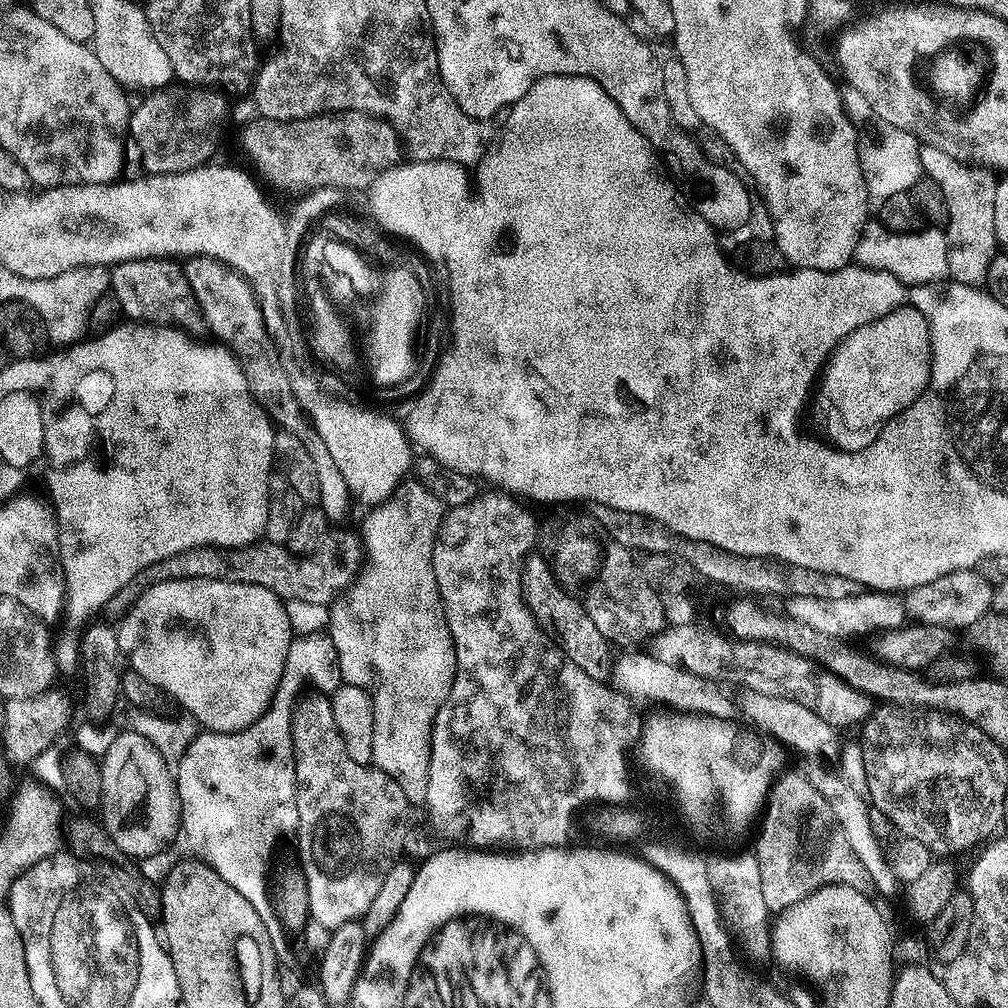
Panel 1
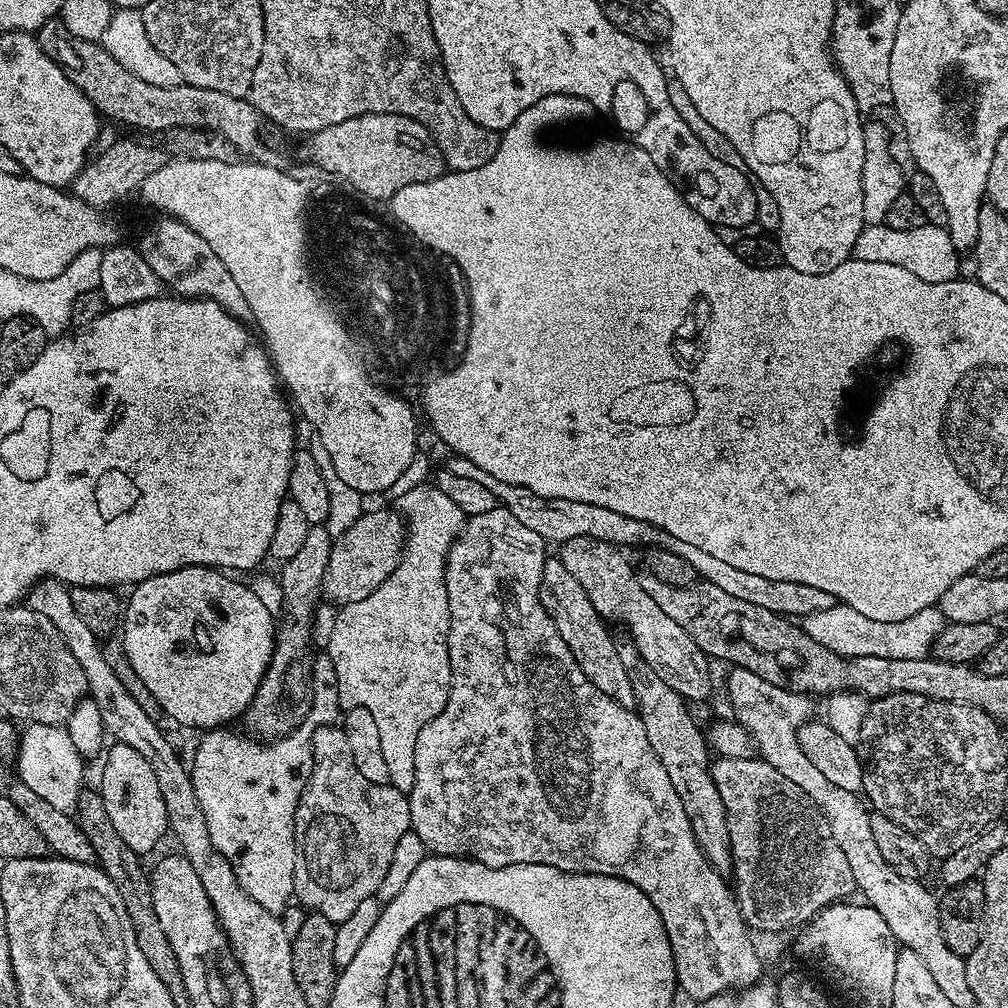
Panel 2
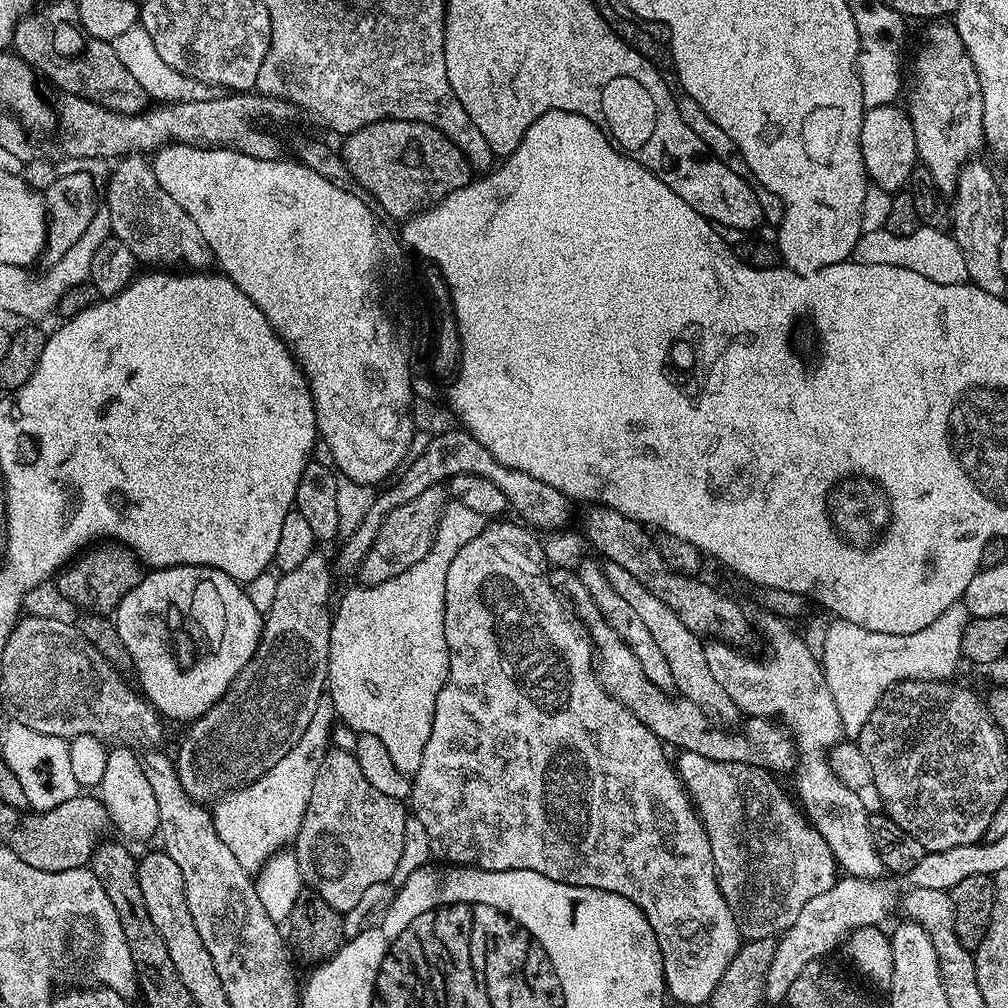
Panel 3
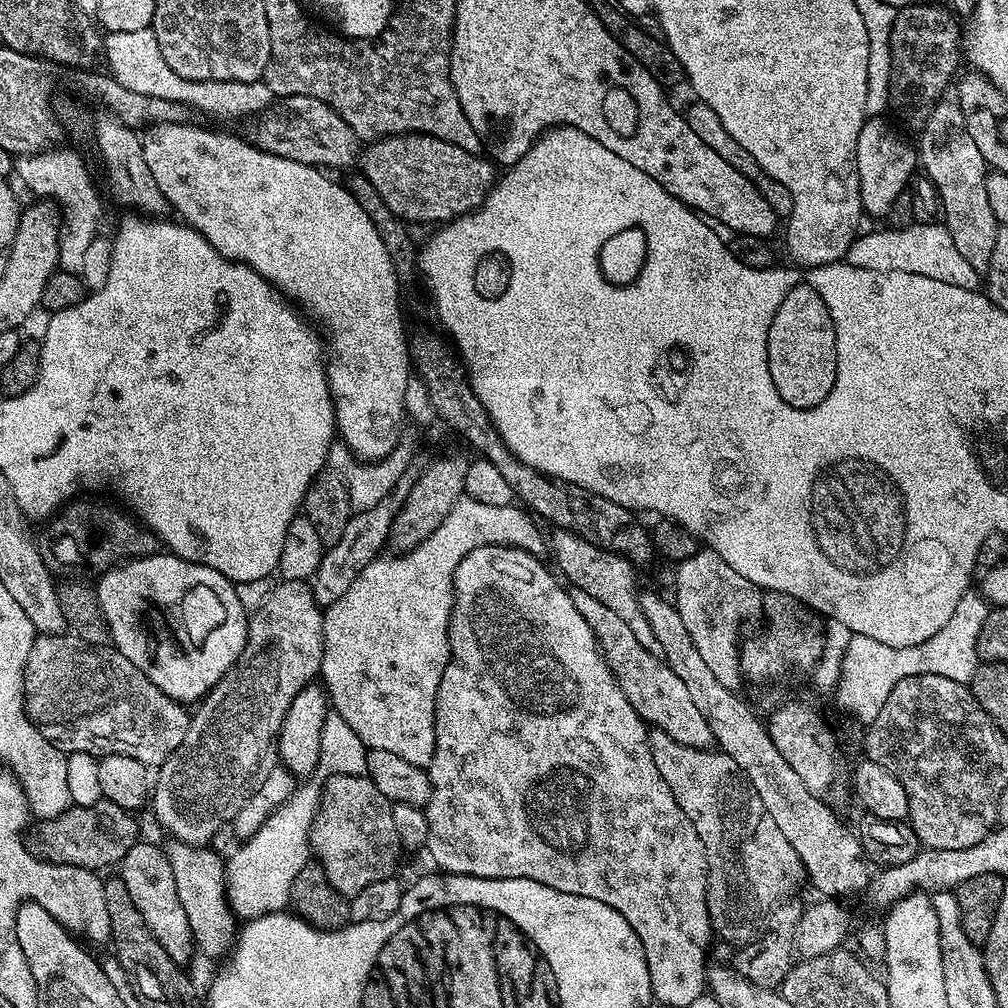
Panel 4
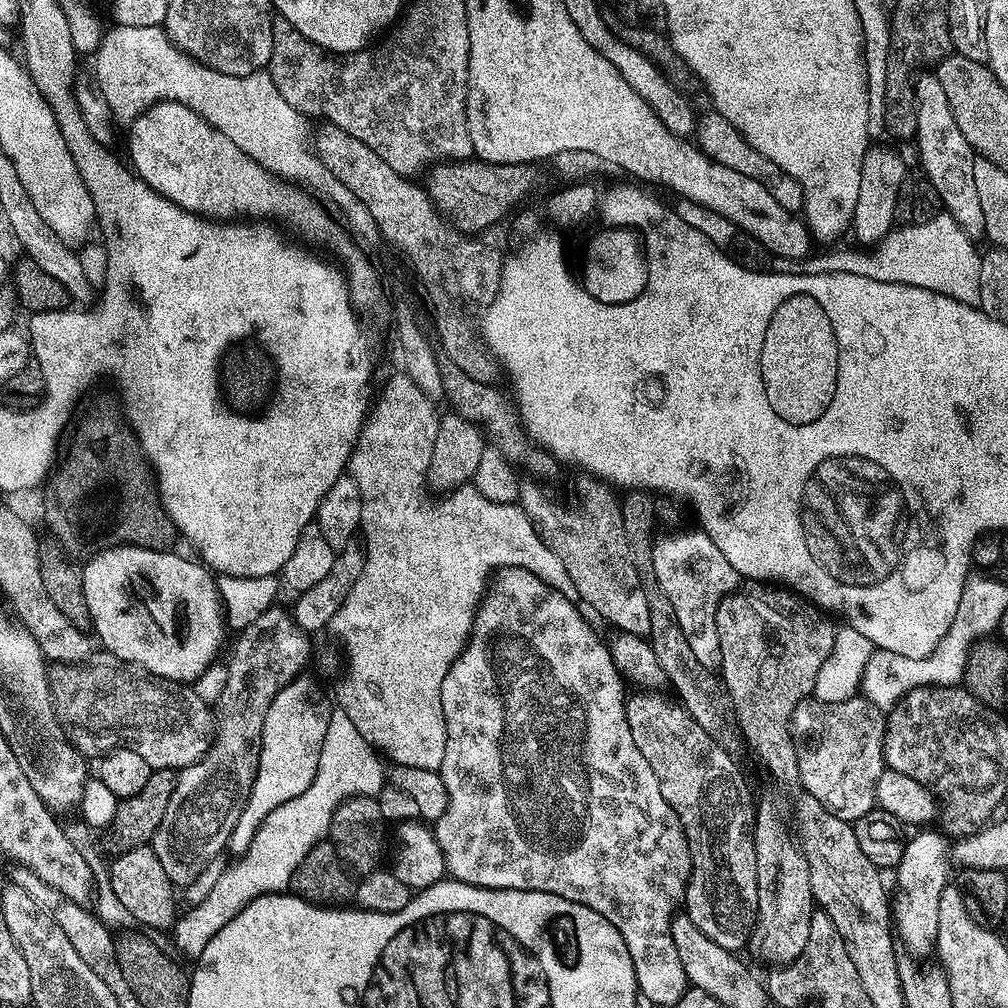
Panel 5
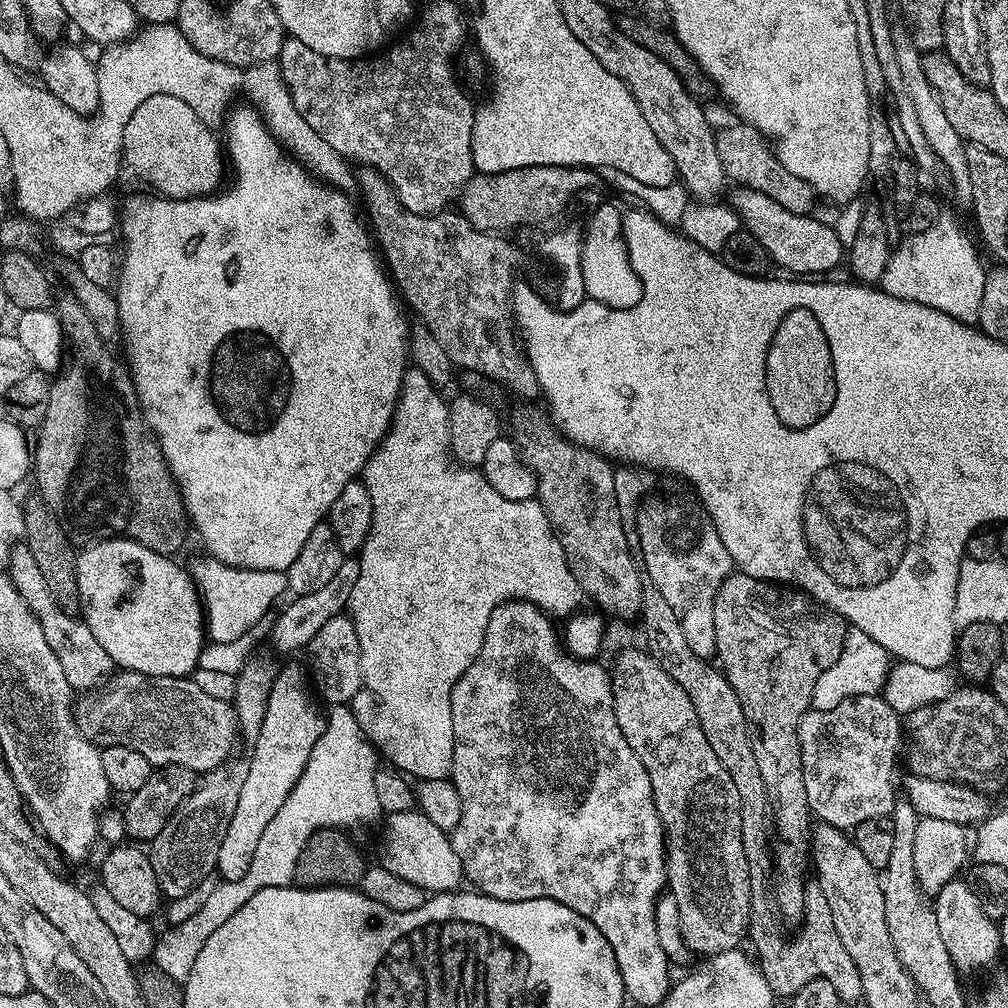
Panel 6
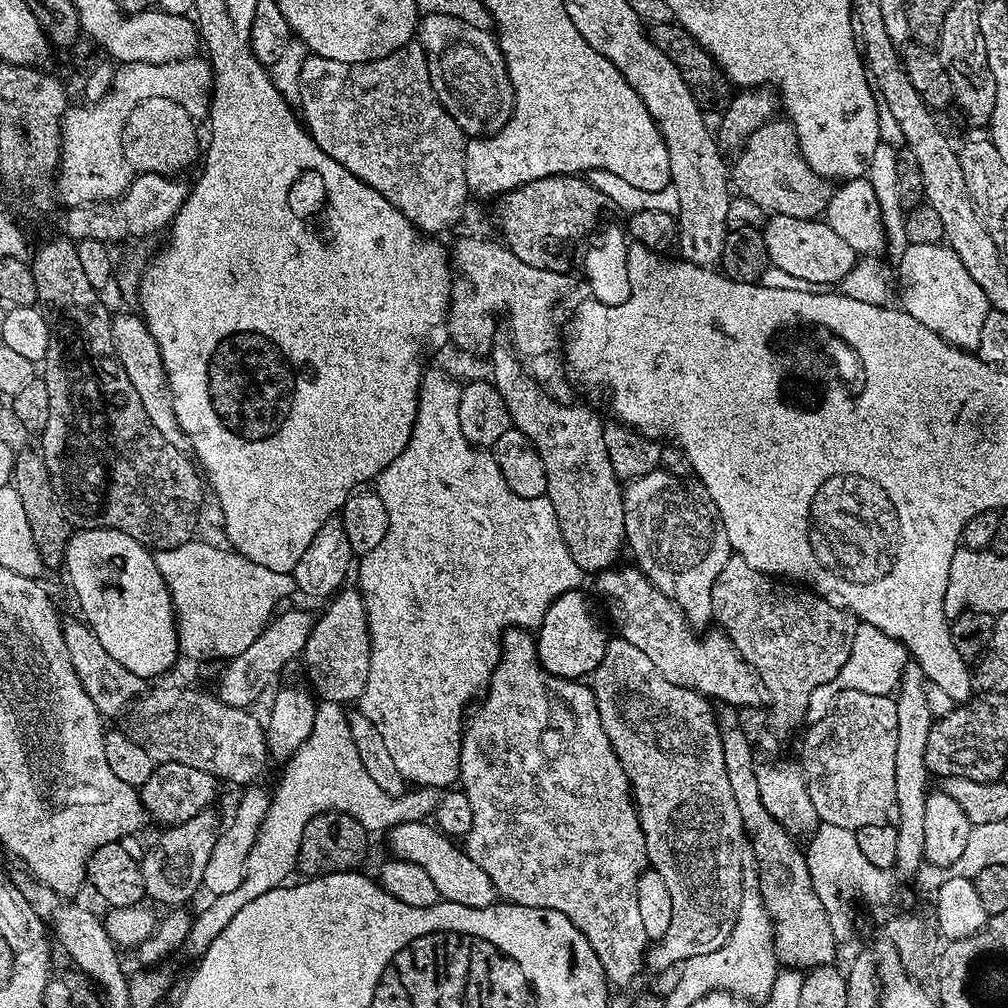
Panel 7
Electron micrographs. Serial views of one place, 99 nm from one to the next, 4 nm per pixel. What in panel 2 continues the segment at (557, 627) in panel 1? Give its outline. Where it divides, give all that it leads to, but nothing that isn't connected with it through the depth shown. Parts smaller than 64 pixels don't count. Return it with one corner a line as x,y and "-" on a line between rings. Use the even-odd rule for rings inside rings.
552,558
544,565
544,573
540,582
540,601
548,611
548,617
558,626
558,634
566,642
566,646
574,654
582,674
602,694
606,694
614,702
618,702
626,709
632,710
636,707
634,690
628,677
628,671
622,666
622,658
618,658
617,641
612,641
608,633
605,617
594,610
590,598
586,598
586,590
578,586
578,581
570,575
570,570
562,566
558,558

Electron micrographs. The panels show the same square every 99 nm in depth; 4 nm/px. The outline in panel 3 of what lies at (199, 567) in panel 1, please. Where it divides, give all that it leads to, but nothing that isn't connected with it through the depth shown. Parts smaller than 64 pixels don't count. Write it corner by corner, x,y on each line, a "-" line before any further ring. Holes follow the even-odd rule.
444,484
430,486
413,501
405,502
397,509
391,510
378,530
373,548
366,554
358,571
361,585
381,584
390,578
398,578
398,574
406,574
414,562
422,562
432,548
444,507
450,502
450,493

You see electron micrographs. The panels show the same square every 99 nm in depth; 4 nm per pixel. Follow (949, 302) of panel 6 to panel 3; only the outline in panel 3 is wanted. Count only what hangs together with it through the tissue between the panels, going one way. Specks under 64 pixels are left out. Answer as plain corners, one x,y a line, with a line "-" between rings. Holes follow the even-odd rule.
927,226
905,236
890,234
883,228
865,232
858,238
851,259
855,263
870,266
902,266
906,270
914,270
914,274
922,274
922,278
930,278
930,282
939,284
962,284
968,280
966,262
962,259
962,250
958,250
956,239
947,231

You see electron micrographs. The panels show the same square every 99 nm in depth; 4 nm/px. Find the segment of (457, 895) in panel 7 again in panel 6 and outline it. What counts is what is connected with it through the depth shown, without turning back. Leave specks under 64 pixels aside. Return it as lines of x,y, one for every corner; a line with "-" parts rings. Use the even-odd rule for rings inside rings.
418,810
387,813
383,824
382,866
390,870
390,874
398,874
398,878
406,878
406,882
414,882
414,886
424,889
428,894
455,892
461,887
460,880
463,881
465,875
458,854
454,854
449,833
434,826
434,822
430,822
430,818
426,818

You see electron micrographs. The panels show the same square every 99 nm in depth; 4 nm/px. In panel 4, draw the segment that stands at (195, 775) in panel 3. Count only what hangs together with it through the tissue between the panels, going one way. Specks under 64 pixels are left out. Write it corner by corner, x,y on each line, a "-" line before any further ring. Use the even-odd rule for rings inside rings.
284,580
273,587
272,592
262,602
262,606
251,613
248,621
248,641
242,650
242,654
237,658
235,666
230,669
223,678
212,687
212,691
199,701
198,707
191,713
192,721
186,730
186,738
182,742
180,749
173,754
172,758
162,765
164,777
160,780
160,789
153,791
150,796
150,808
156,811
156,820
172,835
173,841
185,846
208,846
213,842
212,839
223,830
224,827
231,825
236,816
247,805
251,796
259,790
270,772
278,765
278,741
280,731
284,728
284,716
290,710
290,704
294,702
303,688
307,688
320,676
320,663
324,657
324,612
315,600
313,585
303,580

